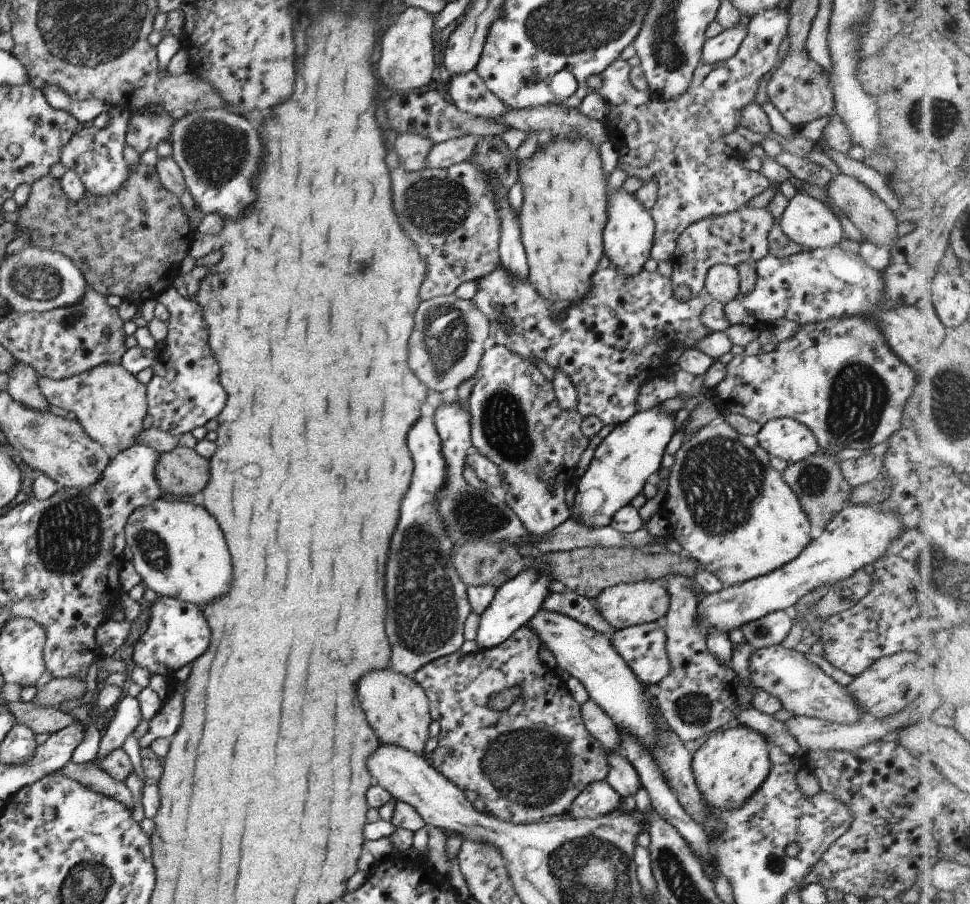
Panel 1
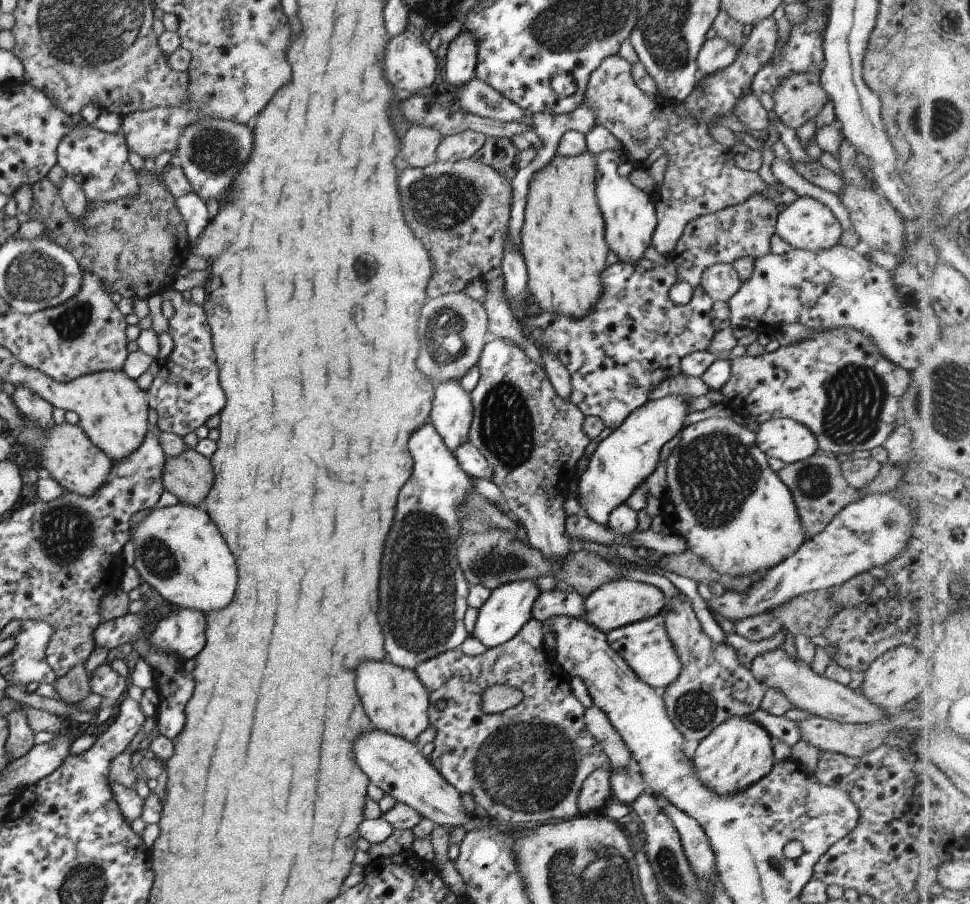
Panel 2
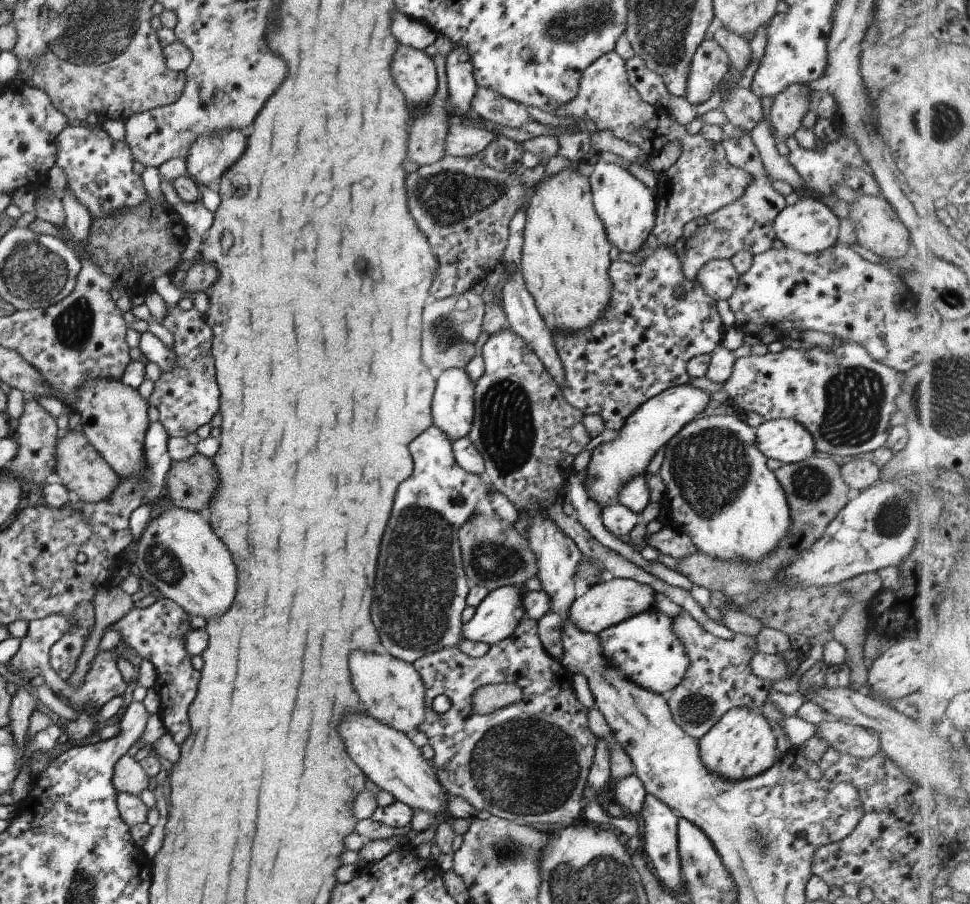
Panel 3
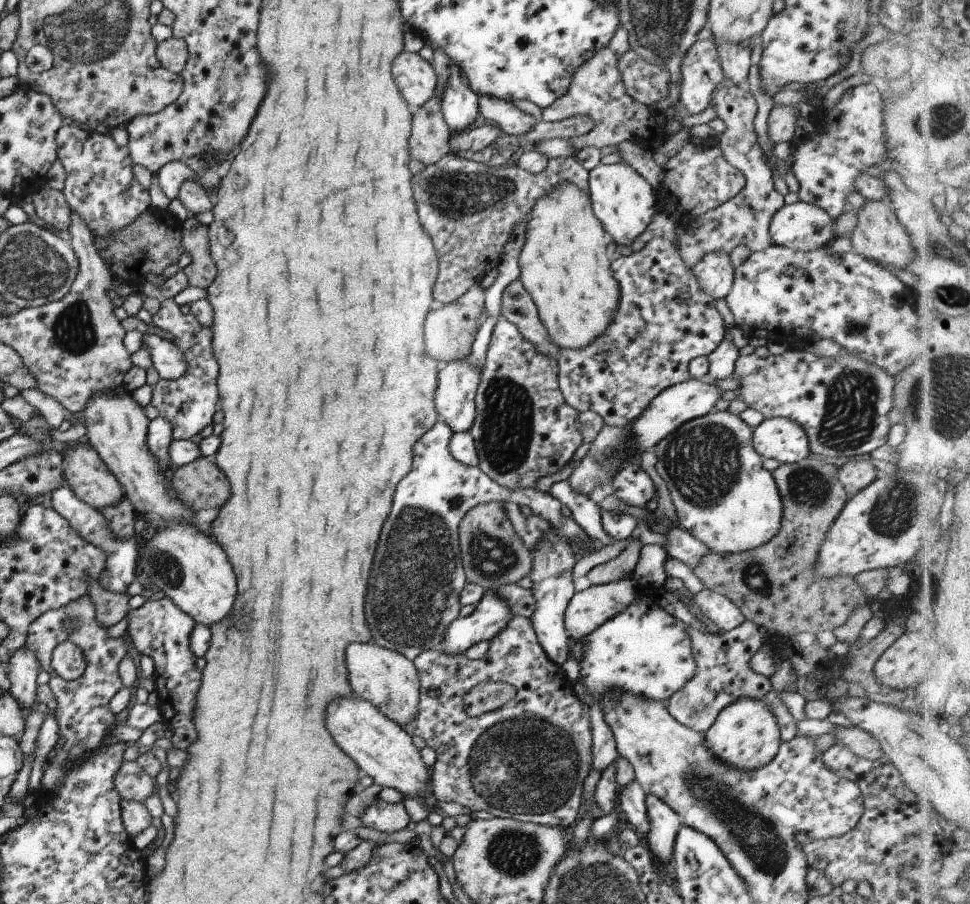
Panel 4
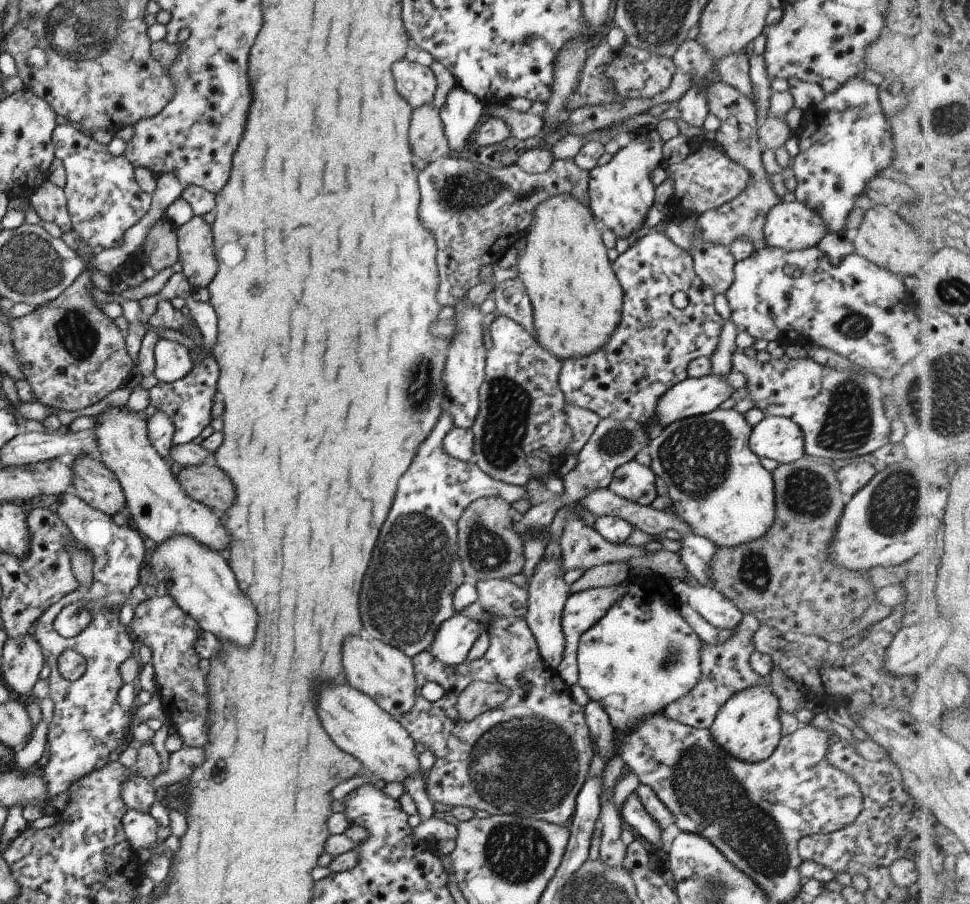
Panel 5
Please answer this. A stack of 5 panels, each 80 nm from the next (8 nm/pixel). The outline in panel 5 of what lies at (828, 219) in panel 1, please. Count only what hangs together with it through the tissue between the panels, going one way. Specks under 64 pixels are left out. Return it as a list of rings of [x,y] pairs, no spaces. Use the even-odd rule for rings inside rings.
[[[800,202],[777,203],[766,212],[764,220],[763,236],[764,246],[780,248],[786,251],[798,251],[809,247],[815,247],[818,240],[828,233],[819,214],[814,213],[809,207]]]

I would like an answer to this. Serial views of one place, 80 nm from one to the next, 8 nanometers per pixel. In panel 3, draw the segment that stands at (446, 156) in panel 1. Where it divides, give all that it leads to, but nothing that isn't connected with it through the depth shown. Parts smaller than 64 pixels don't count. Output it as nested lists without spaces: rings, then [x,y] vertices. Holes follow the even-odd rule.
[[[449,123],[445,136],[444,155],[474,157],[487,147],[495,135],[495,132],[487,127],[475,128],[465,123]]]

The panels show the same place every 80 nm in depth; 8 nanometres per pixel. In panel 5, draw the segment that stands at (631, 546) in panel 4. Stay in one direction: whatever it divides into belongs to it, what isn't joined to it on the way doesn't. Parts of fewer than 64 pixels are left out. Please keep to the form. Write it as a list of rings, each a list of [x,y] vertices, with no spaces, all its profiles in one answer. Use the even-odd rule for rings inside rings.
[[[610,562],[595,565],[570,584],[570,594],[590,588],[619,585],[630,577],[632,567],[625,562]]]

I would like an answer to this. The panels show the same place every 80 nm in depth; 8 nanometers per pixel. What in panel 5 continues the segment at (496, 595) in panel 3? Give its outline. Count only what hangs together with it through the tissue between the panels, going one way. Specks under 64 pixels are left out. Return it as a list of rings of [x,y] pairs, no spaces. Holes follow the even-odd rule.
[[[485,611],[483,622],[456,612],[438,626],[433,642],[426,651],[447,666],[459,664],[465,660],[468,649],[479,634],[486,632],[492,617],[495,616]]]

